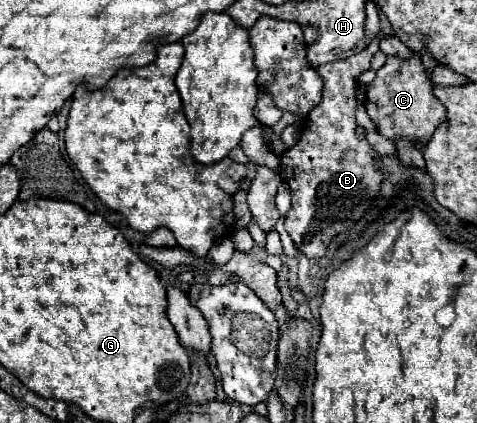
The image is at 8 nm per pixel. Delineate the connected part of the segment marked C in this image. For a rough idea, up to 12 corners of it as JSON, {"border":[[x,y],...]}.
{"border":[[390,55],[366,111],[388,139],[428,141],[446,119],[420,55]]}

